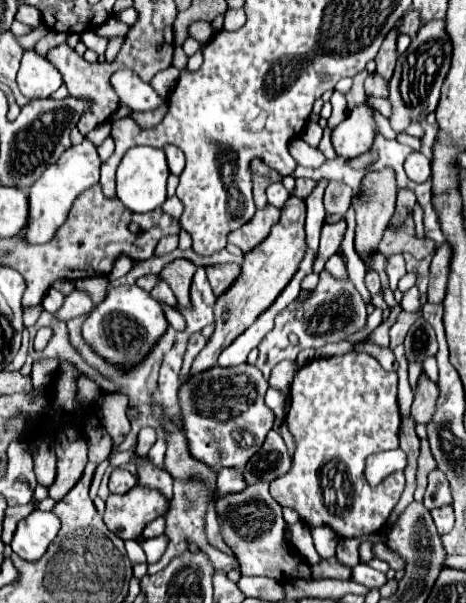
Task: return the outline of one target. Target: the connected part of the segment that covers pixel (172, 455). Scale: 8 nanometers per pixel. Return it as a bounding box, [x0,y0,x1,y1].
[165,423,215,487]

